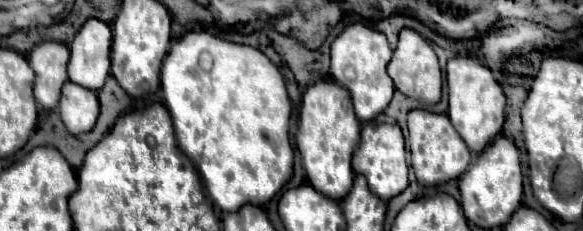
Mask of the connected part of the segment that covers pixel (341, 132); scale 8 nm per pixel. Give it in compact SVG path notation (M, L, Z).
M325 78L305 88L295 144L301 154L307 178L317 192L331 196L333 200L341 200L351 190L351 180L355 176L351 168L351 154L355 150L355 144L359 142L359 128L361 122L353 112L351 92L345 86L337 84L331 78Z

